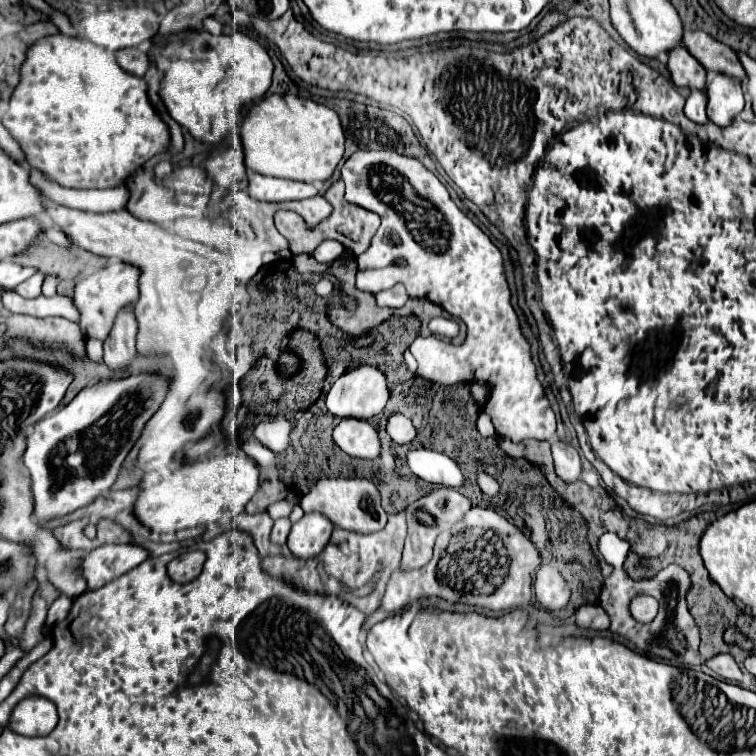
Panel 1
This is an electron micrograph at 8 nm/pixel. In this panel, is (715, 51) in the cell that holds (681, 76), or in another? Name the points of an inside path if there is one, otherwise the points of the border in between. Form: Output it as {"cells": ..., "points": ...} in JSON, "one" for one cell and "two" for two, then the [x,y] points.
{"cells":"two","points":[[682,45],[692,57],[696,58],[698,63],[702,64],[707,74]]}

